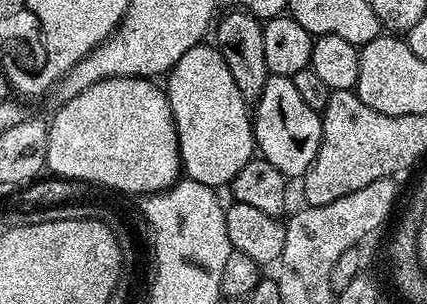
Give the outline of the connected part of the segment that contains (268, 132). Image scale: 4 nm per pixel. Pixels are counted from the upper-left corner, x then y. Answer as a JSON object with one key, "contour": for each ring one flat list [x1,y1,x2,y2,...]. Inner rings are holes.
{"contour":[[270,76,263,86,263,94,255,102,251,119,255,148,264,160,271,162,271,166,275,166,275,170,279,170,287,178,304,177,306,170,315,162,321,145,321,114,311,110,311,106,303,102,299,90,295,90,295,82,288,76]]}

